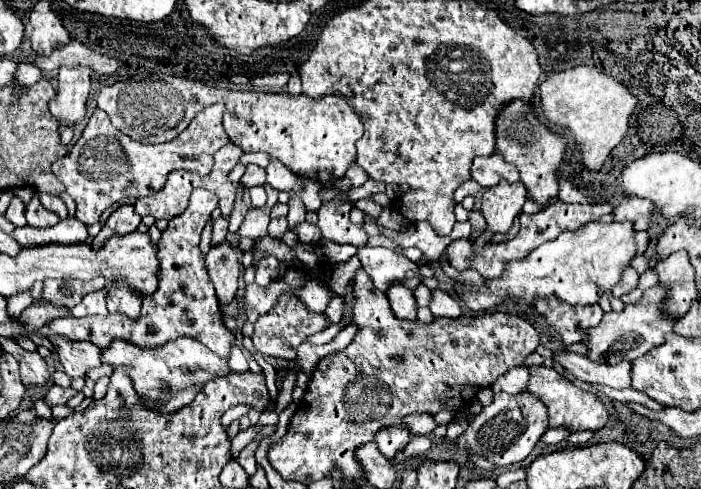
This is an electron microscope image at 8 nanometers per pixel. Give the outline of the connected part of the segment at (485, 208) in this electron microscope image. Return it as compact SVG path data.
M501 181L499 185L483 191L481 213L487 221L487 231L479 237L479 241L487 243L493 233L507 233L513 225L515 215L521 211L527 199L527 189L521 181L507 183Z

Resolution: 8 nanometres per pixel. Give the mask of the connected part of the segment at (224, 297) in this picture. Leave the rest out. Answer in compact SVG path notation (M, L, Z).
M229 241L213 245L205 257L205 263L221 305L229 303L237 293L237 281L241 269L235 249L229 245Z

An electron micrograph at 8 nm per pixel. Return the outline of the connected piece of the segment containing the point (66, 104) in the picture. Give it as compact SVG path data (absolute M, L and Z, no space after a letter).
M59 69L57 97L49 103L61 125L77 125L85 117L85 101L91 85L91 69Z

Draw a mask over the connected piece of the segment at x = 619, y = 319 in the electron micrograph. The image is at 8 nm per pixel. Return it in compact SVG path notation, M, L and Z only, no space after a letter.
M653 285L643 293L643 297L637 303L625 305L623 311L609 311L603 315L601 323L591 329L585 343L589 345L589 359L597 363L615 365L623 359L635 361L649 349L663 343L663 337L667 333L673 333L673 323L677 317L671 317L669 313L663 313L663 301L667 299L667 287L665 285Z

